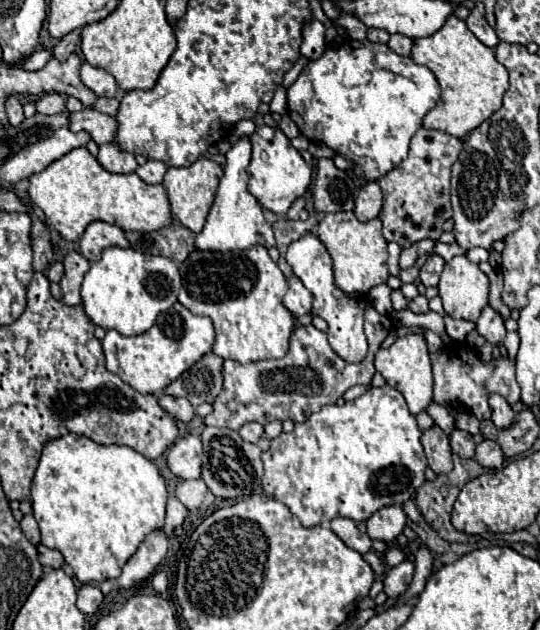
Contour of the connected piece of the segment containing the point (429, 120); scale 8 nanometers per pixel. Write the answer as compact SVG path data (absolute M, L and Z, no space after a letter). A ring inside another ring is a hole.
M449 16L441 30L413 42L411 58L431 68L443 90L437 106L423 118L423 128L443 130L457 138L465 138L483 120L501 108L505 90L509 88L509 72L495 60L495 50L485 46L457 16Z

